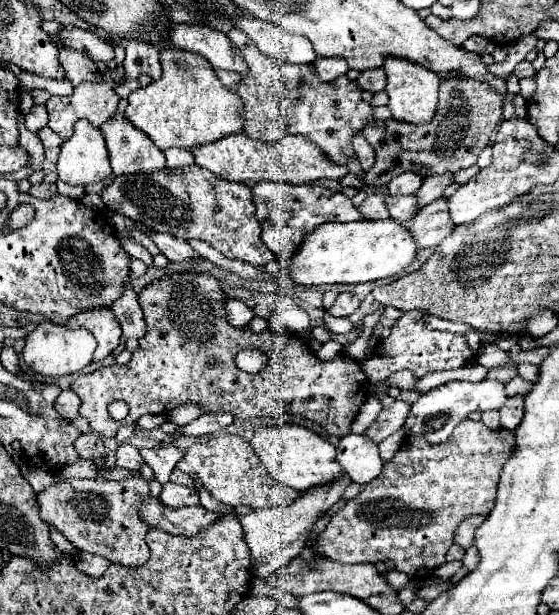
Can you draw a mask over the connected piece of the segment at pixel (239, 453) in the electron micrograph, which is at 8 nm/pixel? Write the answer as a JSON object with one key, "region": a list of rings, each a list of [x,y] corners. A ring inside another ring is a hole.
{"region":[[[221,435],[211,437],[203,443],[195,443],[193,447],[187,449],[185,457],[175,465],[175,469],[195,477],[211,493],[213,499],[227,503],[231,507],[239,505],[249,505],[253,509],[285,507],[299,497],[299,491],[277,483],[267,473],[257,453],[253,451],[251,443],[239,435]]]}

